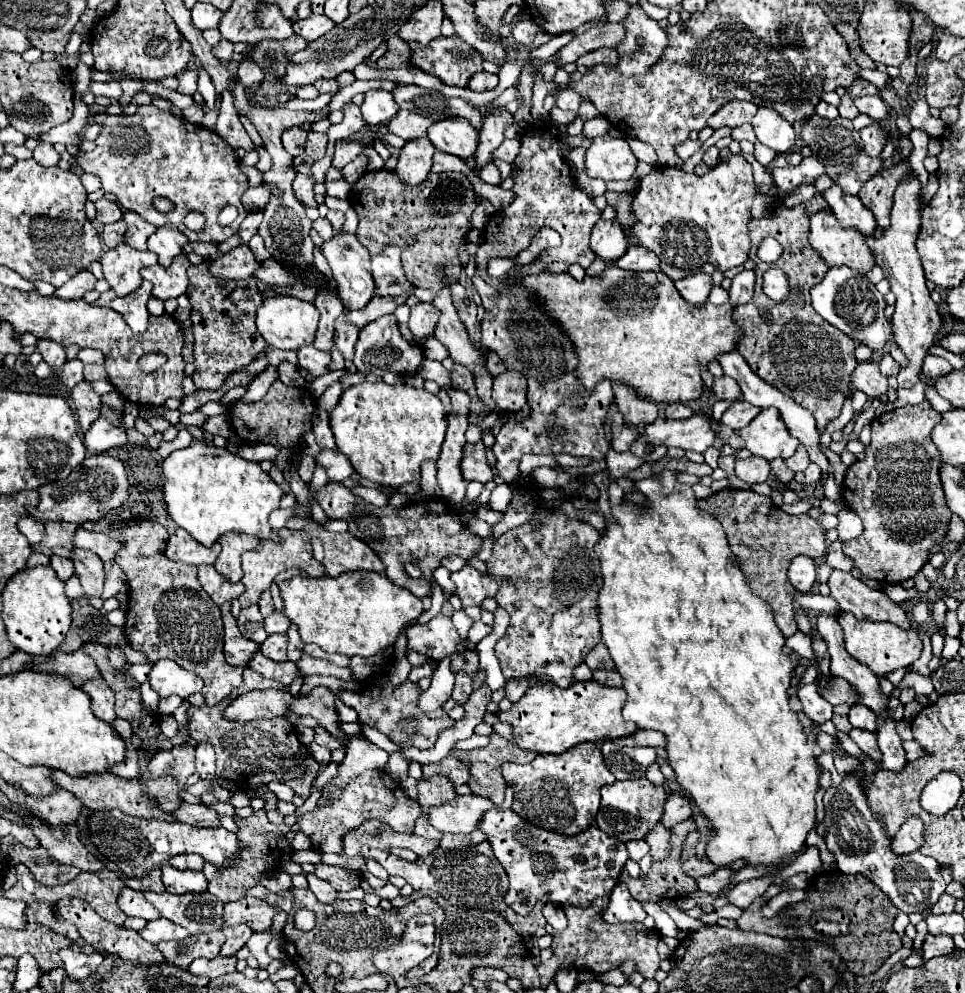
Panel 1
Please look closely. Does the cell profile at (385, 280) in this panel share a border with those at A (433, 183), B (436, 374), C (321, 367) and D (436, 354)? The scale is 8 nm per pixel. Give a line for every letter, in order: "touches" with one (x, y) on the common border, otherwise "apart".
A: touches (400, 261)
B: apart
C: apart
D: apart

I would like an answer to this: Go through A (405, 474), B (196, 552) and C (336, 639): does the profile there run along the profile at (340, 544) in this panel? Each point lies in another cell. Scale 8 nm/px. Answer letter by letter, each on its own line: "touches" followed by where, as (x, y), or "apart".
A: apart
B: apart
C: touches (355, 570)

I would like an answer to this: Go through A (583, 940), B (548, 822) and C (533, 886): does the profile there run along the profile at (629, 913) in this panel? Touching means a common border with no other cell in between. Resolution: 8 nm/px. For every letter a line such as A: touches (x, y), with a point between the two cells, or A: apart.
A: touches (622, 924)
B: apart
C: touches (612, 887)

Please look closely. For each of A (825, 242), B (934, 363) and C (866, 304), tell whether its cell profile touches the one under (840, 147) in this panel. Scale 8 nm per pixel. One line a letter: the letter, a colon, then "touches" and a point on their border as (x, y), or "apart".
A: apart
B: apart
C: apart

